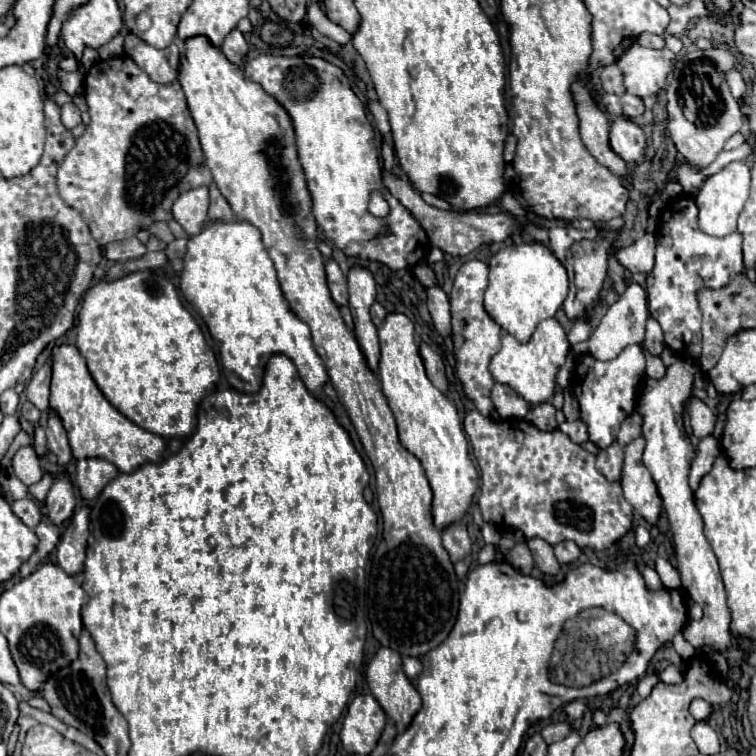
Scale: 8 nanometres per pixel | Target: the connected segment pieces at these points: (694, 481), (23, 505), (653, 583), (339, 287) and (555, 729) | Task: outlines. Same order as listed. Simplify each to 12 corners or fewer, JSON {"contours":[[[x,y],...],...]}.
{"contours":[[[711,434],[699,440],[691,462],[689,484],[695,490],[721,454],[719,440]],[[31,498],[15,500],[15,512],[31,530],[41,520],[39,504]],[[645,566],[645,576],[647,588],[659,590],[663,588],[659,574],[653,566]],[[327,260],[327,284],[337,304],[347,304],[347,282],[339,264]],[[549,724],[541,730],[545,744],[565,738],[569,724]]]}

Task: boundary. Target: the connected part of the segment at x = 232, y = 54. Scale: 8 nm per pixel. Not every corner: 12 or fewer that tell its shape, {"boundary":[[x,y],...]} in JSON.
{"boundary":[[237,28],[225,36],[221,52],[233,64],[243,64],[247,46]]}

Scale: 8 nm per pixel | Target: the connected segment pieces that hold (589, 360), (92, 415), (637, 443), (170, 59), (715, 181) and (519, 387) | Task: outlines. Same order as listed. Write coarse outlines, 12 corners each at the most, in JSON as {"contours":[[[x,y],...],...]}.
{"contours":[[[639,344],[579,358],[581,420],[605,448],[635,410]],[[73,344],[53,346],[49,406],[75,458],[119,472],[165,440],[125,418]],[[645,438],[625,446],[621,488],[627,502],[655,524],[661,496],[641,456]],[[133,32],[125,54],[155,82],[173,82],[181,50],[157,50]],[[731,162],[695,196],[699,228],[737,230],[749,196],[749,166]],[[555,318],[529,342],[501,332],[495,382],[547,402],[571,344]]]}

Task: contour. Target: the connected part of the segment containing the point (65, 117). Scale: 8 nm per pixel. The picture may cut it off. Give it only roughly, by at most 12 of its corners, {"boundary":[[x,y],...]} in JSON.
{"boundary":[[73,102],[61,108],[65,128],[81,124],[81,112]]}

